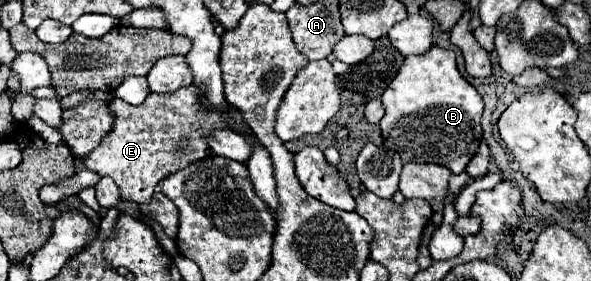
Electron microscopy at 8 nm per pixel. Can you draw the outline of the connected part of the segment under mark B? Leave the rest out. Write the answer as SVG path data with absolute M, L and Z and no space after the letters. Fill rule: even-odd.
M432 45L424 55L404 57L396 77L382 93L386 115L380 121L384 147L394 149L404 163L438 163L452 173L462 173L474 157L480 139L484 101L458 73L454 51Z

